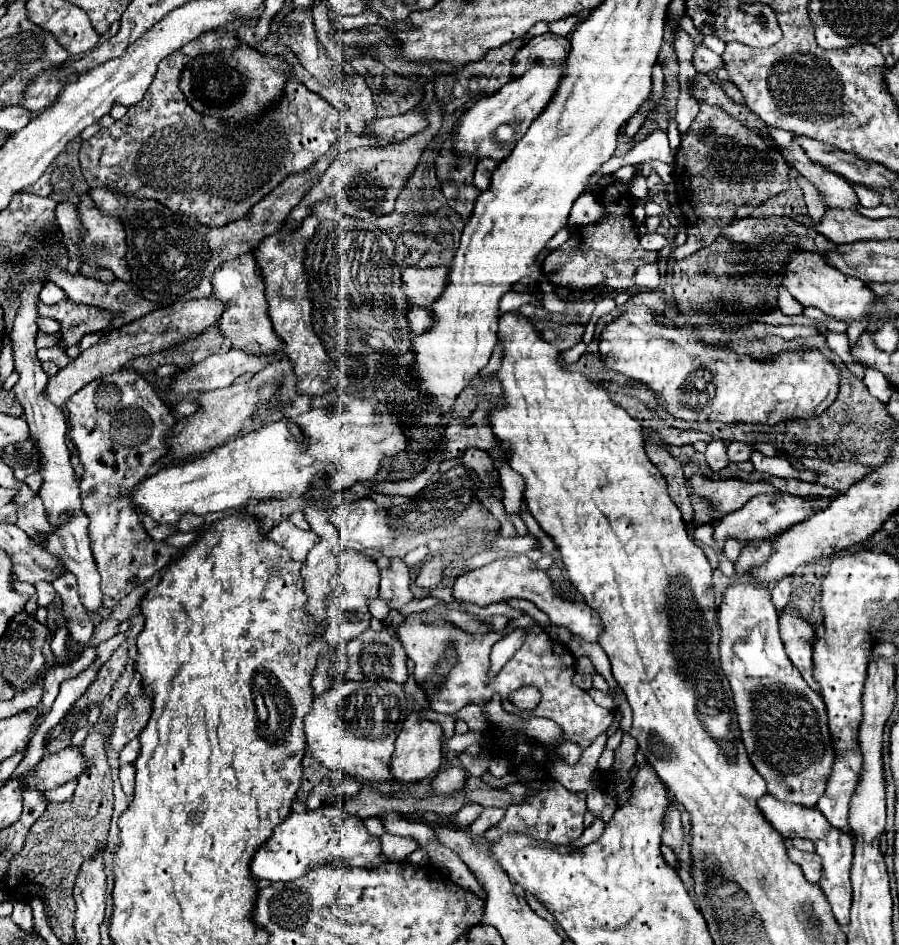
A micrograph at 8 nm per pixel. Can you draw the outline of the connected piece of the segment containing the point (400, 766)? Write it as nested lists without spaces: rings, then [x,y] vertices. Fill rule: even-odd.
[[[411,713],[407,719],[407,733],[399,733],[395,741],[395,751],[391,757],[391,775],[397,783],[417,783],[421,779],[427,779],[435,771],[439,771],[443,753],[441,753],[441,737],[443,729],[439,723],[429,723],[417,713]]]

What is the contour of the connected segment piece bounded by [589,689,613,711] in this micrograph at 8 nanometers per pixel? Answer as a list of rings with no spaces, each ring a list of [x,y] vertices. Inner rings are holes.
[[[589,689],[589,695],[591,695],[591,699],[595,699],[595,703],[599,705],[599,707],[603,707],[603,709],[613,709],[613,699],[609,697],[609,695],[605,695],[605,693],[601,693],[601,691],[597,691],[597,689]]]

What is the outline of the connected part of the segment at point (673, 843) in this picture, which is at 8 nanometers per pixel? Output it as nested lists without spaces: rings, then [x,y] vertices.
[[[671,805],[671,811],[667,811],[667,819],[665,819],[663,843],[669,845],[673,851],[677,851],[683,845],[683,841],[685,841],[685,833],[683,833],[679,809],[675,805]]]

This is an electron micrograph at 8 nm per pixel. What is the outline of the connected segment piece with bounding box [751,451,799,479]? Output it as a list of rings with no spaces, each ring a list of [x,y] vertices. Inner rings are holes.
[[[755,451],[751,455],[751,461],[753,461],[753,471],[757,473],[765,473],[765,475],[775,475],[775,477],[799,477],[799,471],[787,461],[787,459],[781,459],[781,457],[767,457],[759,451]]]

